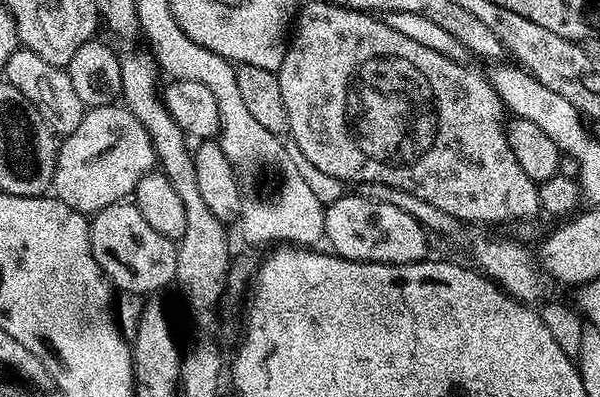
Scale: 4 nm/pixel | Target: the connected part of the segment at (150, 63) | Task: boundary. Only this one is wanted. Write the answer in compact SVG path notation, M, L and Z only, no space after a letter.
M150 50L127 51L119 55L121 65L121 99L127 108L145 125L149 137L153 141L158 166L163 175L177 189L177 197L185 205L185 237L177 240L179 260L175 274L177 285L183 289L187 298L187 307L191 310L191 319L195 327L203 335L211 335L215 331L215 306L219 303L219 290L229 283L229 272L233 266L231 260L231 239L227 236L228 224L223 223L205 206L197 185L197 169L192 148L187 148L188 136L184 135L181 125L173 121L173 117L165 109L161 98L161 72L155 56Z

